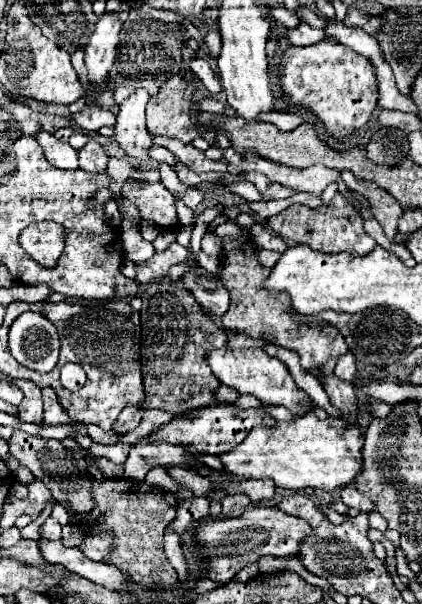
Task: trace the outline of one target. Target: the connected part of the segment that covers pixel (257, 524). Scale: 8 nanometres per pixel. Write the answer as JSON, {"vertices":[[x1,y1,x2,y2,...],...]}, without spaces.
{"vertices":[[263,506,247,508,237,516,217,518,211,522,201,522,197,526,197,538,205,546,205,556,209,558,205,576,221,584,227,584,229,580,233,580,233,576,241,568,259,560,265,554,295,556,299,552,303,538,309,534,313,534,313,528,309,522,297,516,289,516,279,508,263,508]]}

